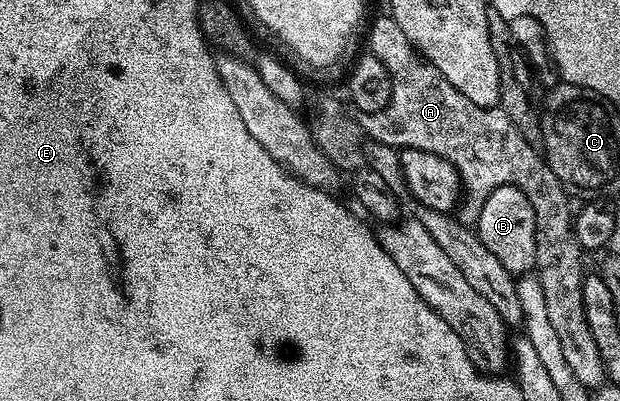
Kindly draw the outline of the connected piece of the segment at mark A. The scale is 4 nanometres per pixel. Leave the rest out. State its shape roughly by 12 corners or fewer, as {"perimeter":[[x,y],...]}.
{"perimeter":[[390,16],[366,49],[391,77],[374,141],[433,152],[535,213],[549,324],[598,371],[568,191],[502,108],[478,106]]}

